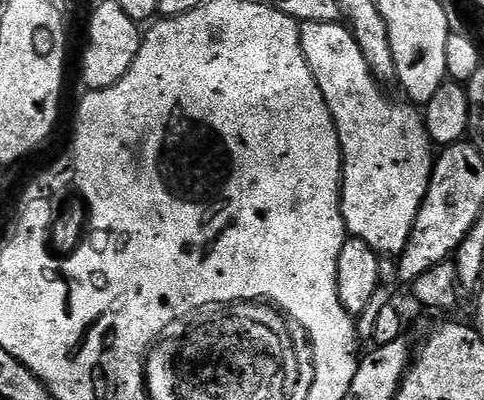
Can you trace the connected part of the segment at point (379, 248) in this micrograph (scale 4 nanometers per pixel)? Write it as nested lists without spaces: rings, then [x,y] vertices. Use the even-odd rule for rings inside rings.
[[[303,22],[300,24],[300,41],[302,54],[310,66],[314,82],[318,82],[318,90],[322,90],[322,98],[326,98],[338,134],[342,161],[340,209],[347,235],[366,242],[366,246],[380,253],[381,257],[399,257],[408,244],[432,177],[434,145],[428,139],[424,117],[415,107],[407,103],[391,104],[384,97],[387,96],[385,89],[374,78],[358,42],[352,37],[351,27],[343,23]]]

